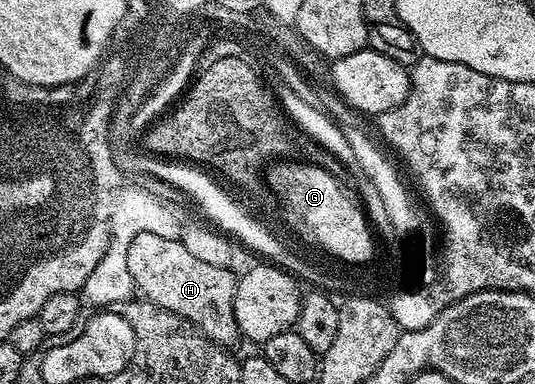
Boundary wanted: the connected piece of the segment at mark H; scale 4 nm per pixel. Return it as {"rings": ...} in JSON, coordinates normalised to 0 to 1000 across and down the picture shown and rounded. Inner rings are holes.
{"rings":[[[262,602],[260,609],[250,612],[249,625],[241,630],[241,646],[237,648],[237,701],[245,701],[245,721],[249,724],[249,745],[258,760],[264,758],[277,786],[288,789],[292,799],[303,799],[308,810],[327,815],[338,831],[348,831],[353,841],[359,841],[376,870],[387,880],[398,885],[407,898],[430,898],[441,883],[447,883],[447,865],[443,857],[443,839],[436,833],[436,766],[443,760],[443,727],[439,716],[434,716],[436,706],[426,695],[404,698],[402,690],[381,688],[379,680],[372,680],[370,669],[361,667],[348,646],[344,630],[327,628],[329,620],[318,615],[293,612],[286,602]]]}

